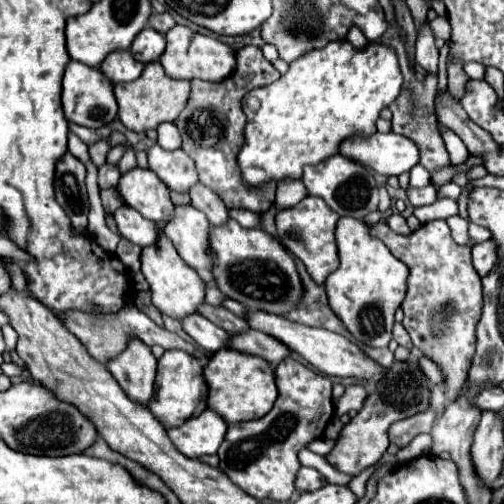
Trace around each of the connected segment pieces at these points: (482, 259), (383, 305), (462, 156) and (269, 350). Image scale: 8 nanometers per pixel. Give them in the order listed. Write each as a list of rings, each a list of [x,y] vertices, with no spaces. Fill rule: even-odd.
[[[486,241],[486,243],[472,247],[472,253],[478,253],[478,255],[472,255],[472,265],[480,277],[490,273],[490,269],[494,267],[494,263],[496,263],[496,251],[494,249],[496,249],[494,241]]]
[[[342,217],[336,227],[340,267],[326,279],[330,309],[352,337],[368,347],[386,347],[392,339],[394,313],[406,295],[408,267],[398,261],[390,249],[370,235],[370,227],[360,219]]]
[[[438,123],[438,131],[440,131],[440,135],[442,135],[442,141],[444,141],[444,147],[446,147],[448,155],[450,155],[452,165],[462,165],[462,163],[470,157],[470,153],[468,153],[468,149],[466,149],[466,145],[462,143],[462,139],[458,139],[456,133],[448,131],[448,129],[442,127],[440,123]]]
[[[244,331],[242,335],[230,335],[228,341],[230,349],[238,349],[238,351],[246,351],[258,357],[264,357],[272,367],[276,367],[282,359],[286,359],[290,355],[288,347],[282,345],[280,341],[272,339],[270,335],[264,335],[260,331]]]

